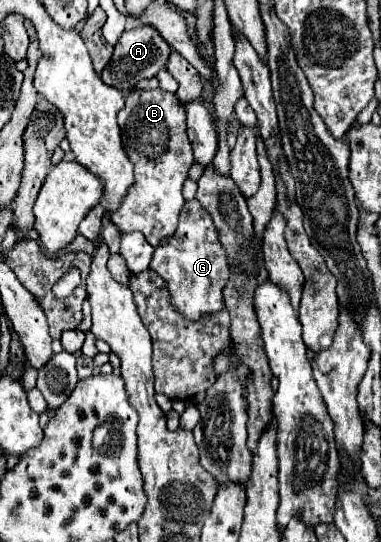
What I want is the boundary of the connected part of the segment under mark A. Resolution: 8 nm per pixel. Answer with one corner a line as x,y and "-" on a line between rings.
134,27
130,31
124,31
118,39
118,43
114,45
114,55
108,61
108,65
104,67
104,71
100,73
102,81
118,91
128,93
132,87
136,87
136,81
140,79
150,79
154,77
160,69
164,69
164,65
168,63
168,55
170,55
170,47
168,43
154,33
152,27

